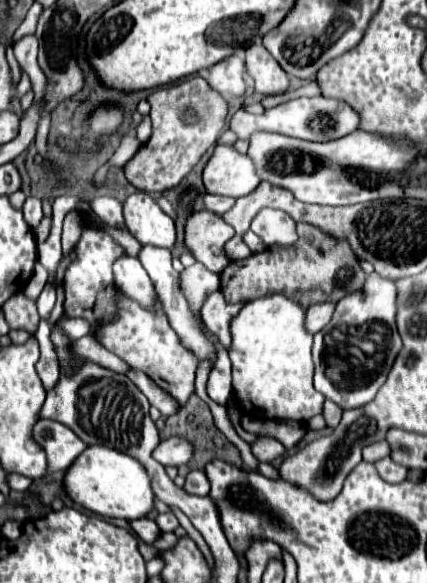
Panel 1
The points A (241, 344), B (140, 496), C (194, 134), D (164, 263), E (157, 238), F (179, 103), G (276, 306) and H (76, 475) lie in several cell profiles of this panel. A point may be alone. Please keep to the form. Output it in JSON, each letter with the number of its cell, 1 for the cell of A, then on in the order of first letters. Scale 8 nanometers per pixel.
{"A":1,"B":2,"C":3,"D":4,"E":5,"F":3,"G":1,"H":2}

